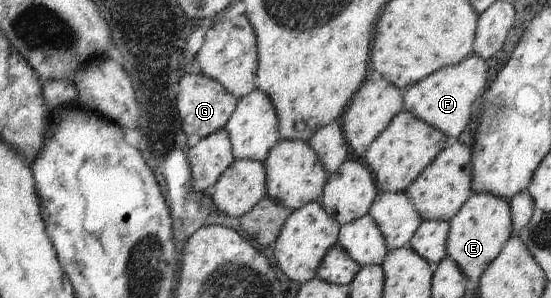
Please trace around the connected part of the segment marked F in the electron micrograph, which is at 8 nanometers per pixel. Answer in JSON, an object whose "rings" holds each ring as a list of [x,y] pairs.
{"rings":[[[472,54],[461,63],[441,68],[420,82],[401,89],[403,110],[437,128],[454,141],[466,130],[474,104],[488,85],[488,65],[483,58]]]}

